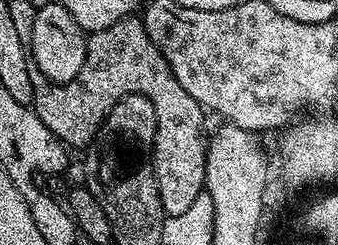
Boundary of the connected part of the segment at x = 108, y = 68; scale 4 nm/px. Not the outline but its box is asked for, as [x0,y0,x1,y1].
[26,16,210,217]

